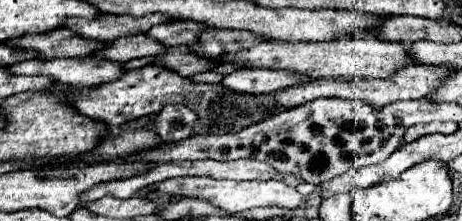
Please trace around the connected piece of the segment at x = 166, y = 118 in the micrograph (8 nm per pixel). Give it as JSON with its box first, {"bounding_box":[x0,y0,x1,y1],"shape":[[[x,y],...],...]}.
{"bounding_box":[156,104,196,142],"shape":[[[166,104],[156,116],[156,134],[164,142],[176,142],[192,136],[196,124],[196,114],[184,104]]]}

